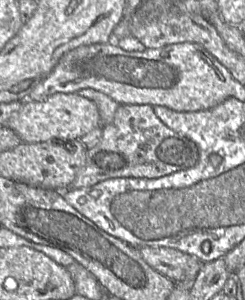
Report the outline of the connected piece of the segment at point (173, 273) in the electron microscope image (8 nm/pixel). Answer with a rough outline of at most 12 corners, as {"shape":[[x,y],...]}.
{"shape":[[141,247],[154,270],[174,283],[195,281],[203,262],[165,247]]}

